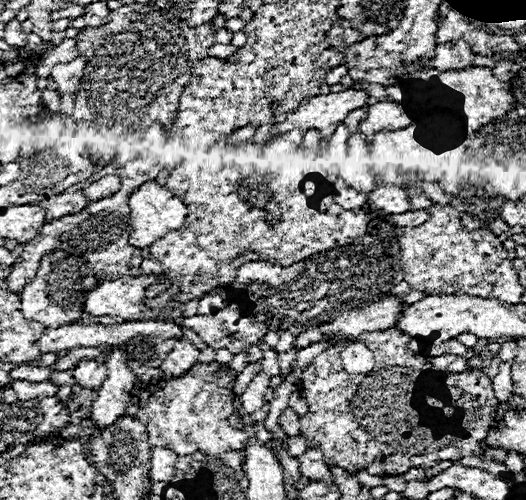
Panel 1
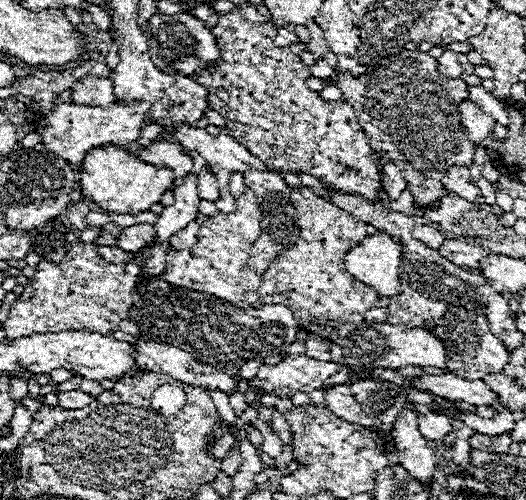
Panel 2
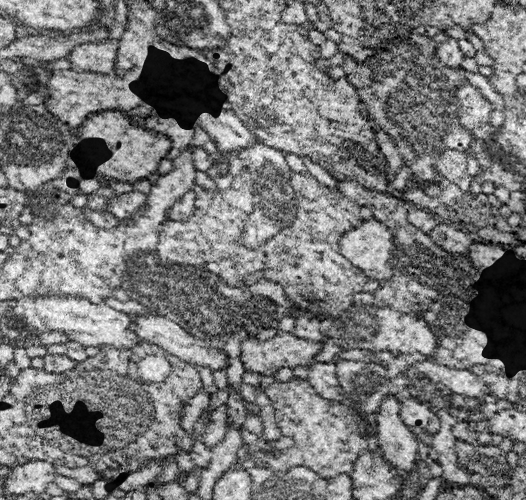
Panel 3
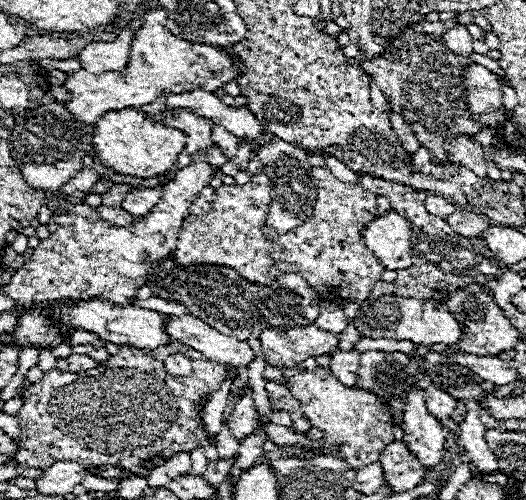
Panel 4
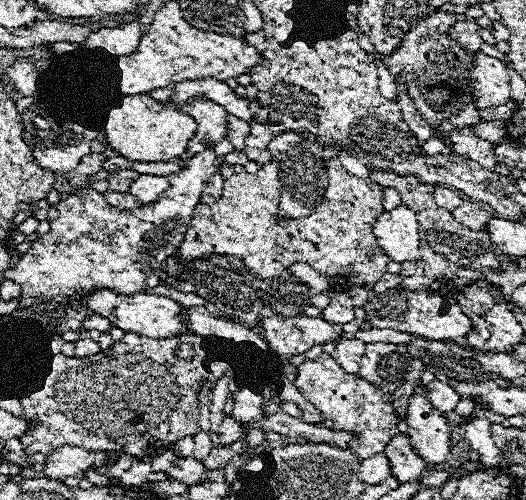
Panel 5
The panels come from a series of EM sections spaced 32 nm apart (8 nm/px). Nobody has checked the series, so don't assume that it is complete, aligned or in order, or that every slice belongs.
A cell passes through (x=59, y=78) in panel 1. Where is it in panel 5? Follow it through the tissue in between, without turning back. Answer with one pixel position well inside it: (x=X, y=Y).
(x=490, y=84)

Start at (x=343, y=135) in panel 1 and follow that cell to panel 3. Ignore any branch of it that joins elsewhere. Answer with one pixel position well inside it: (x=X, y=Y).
(x=202, y=162)

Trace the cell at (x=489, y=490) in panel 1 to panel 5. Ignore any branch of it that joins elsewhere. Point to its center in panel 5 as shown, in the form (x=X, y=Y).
(x=68, y=461)

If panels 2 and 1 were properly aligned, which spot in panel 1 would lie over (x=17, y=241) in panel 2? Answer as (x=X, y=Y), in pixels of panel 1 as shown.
(x=514, y=207)

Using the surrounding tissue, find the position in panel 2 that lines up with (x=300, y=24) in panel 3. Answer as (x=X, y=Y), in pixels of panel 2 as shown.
(x=295, y=46)

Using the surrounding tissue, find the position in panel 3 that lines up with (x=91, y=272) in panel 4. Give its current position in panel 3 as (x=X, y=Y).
(x=71, y=273)

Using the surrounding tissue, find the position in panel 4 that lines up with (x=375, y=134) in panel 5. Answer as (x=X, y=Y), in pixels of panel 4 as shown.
(x=365, y=143)

